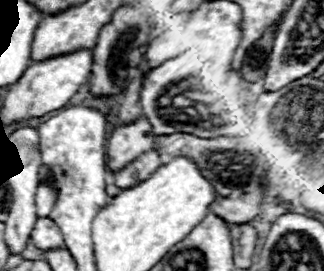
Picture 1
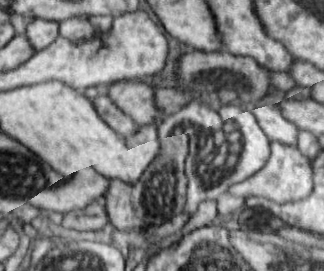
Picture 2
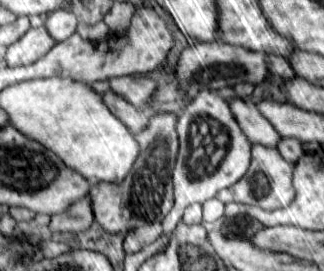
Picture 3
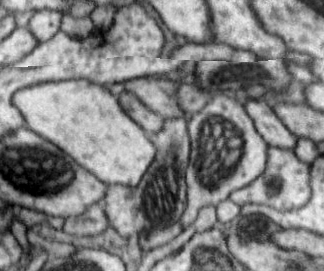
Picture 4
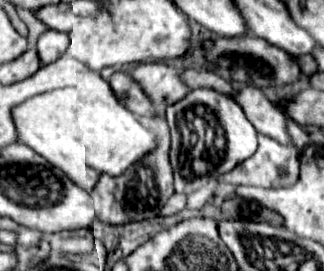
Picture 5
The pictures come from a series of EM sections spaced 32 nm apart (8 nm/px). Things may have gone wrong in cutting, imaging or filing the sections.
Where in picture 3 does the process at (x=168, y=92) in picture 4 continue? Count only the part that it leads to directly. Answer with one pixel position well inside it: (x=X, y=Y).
(x=138, y=91)

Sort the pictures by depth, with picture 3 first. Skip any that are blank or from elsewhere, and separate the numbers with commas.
3, 4, 2, 1, 5

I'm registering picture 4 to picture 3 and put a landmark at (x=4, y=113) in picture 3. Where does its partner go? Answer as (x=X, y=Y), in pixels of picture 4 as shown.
(x=18, y=114)

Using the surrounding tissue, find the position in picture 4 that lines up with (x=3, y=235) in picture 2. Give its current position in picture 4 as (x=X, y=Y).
(x=3, y=241)

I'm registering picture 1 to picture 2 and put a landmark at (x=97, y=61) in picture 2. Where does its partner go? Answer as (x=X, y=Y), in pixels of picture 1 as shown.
(x=81, y=180)

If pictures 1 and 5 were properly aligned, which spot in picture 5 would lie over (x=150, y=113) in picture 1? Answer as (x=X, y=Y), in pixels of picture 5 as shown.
(x=187, y=99)

